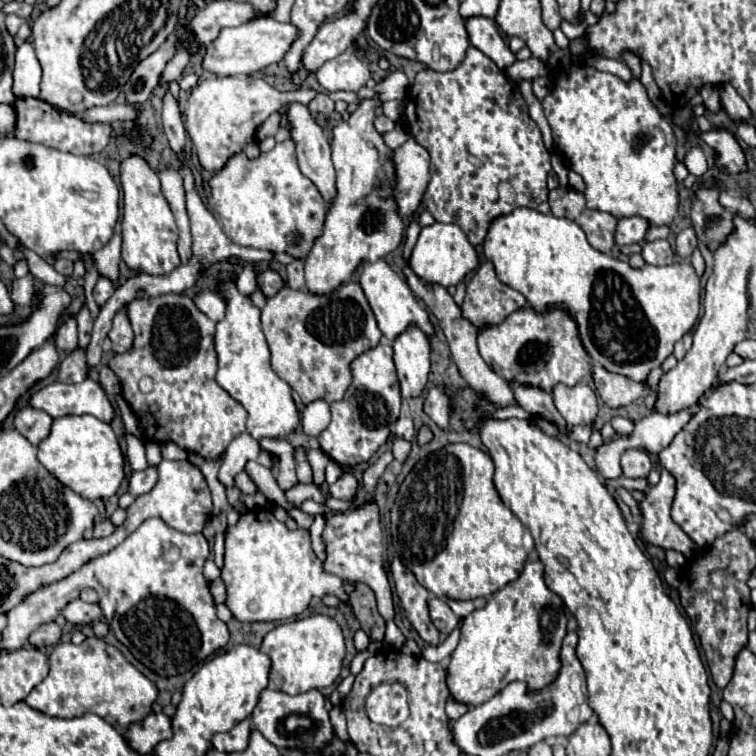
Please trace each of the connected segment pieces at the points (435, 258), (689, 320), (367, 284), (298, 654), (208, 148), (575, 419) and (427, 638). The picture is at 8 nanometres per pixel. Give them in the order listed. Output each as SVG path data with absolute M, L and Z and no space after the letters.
M433 223L421 229L421 235L411 253L409 265L415 271L415 275L421 277L423 281L449 287L449 285L457 285L459 281L463 281L469 273L473 273L479 267L479 255L459 225Z
M517 207L509 215L493 219L483 243L483 253L495 265L499 281L523 293L533 309L545 311L553 305L569 309L569 313L577 317L579 337L591 359L599 361L607 371L625 375L633 381L645 381L651 369L661 367L661 363L673 353L673 345L691 331L699 317L701 281L691 261L633 269L629 263L593 249L587 243L583 229L571 219L559 219L529 207Z
M375 261L375 263L361 263L359 267L359 285L363 287L365 291L365 297L375 313L375 319L379 323L379 329L383 331L383 335L393 341L399 333L403 333L411 323L415 323L417 327L421 327L427 335L433 335L433 327L431 327L431 321L429 321L429 315L427 311L419 305L417 297L411 293L409 285L383 261Z
M305 617L291 623L283 623L263 637L259 647L271 657L269 689L277 689L289 695L299 695L311 689L331 687L343 671L345 637L337 621L331 617Z
M207 77L193 87L185 105L185 129L197 149L197 157L203 169L219 171L229 157L243 151L253 141L255 129L275 111L281 111L287 103L297 101L305 105L314 99L317 92L300 88L293 92L273 89L261 77Z
M557 383L553 387L553 401L557 411L563 415L563 419L569 425L591 425L597 417L597 395L589 385L577 383L573 387L567 387L563 383Z
M395 557L391 563L391 577L395 581L395 591L399 595L401 607L405 609L405 615L413 625L413 629L425 643L439 645L441 643L439 631L435 629L427 609L429 591L413 577L413 573L401 563L399 557Z

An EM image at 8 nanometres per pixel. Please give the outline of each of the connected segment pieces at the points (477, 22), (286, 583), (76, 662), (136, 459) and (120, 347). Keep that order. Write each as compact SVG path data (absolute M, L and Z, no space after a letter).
M469 17L469 19L465 19L465 27L469 33L471 45L475 45L479 51L483 51L487 57L491 57L491 60L499 65L499 69L508 68L517 60L516 56L507 49L507 45L503 43L493 19Z
M251 509L241 513L237 525L225 533L225 565L221 579L227 587L225 605L237 621L283 621L309 609L313 597L337 595L345 601L343 581L329 575L311 549L307 529L287 529L273 517L271 509Z
M89 637L81 645L59 643L49 655L49 675L33 687L25 703L45 715L73 719L85 713L97 713L109 721L119 733L125 733L133 723L143 721L151 713L159 689L139 669L135 669L123 653L107 645L99 637Z
M127 435L127 461L133 471L145 471L147 459L145 459L145 445L133 435Z
M119 311L113 319L113 327L109 331L109 339L113 341L113 353L127 353L133 347L133 329L125 311Z

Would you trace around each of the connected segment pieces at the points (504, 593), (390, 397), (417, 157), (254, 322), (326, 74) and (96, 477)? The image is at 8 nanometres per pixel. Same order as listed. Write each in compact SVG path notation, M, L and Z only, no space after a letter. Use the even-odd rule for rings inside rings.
M527 559L519 579L497 591L485 607L469 613L461 625L461 639L451 655L451 665L447 667L447 685L451 697L465 705L481 705L495 693L499 693L511 681L525 681L529 689L543 689L559 669L559 649L567 633L569 611L563 599L553 593L543 581L543 563Z
M379 343L375 349L369 349L361 357L357 357L351 365L351 387L355 401L351 401L349 387L343 401L331 405L331 425L319 435L319 443L323 453L327 453L339 465L357 465L361 461L369 461L369 457L387 441L391 427L399 417L401 395L391 355L391 345Z
M409 139L395 151L395 169L397 169L397 203L401 215L407 217L415 213L421 205L425 189L429 185L429 151L419 145L415 139Z
M235 279L221 281L217 285L217 293L225 299L227 313L217 323L215 331L215 351L219 357L219 371L215 379L219 387L223 387L235 401L239 401L247 409L247 431L253 439L283 439L297 429L301 417L291 397L291 387L281 381L271 369L271 353L259 321L261 309L253 305L251 297L239 293Z
M345 51L327 61L317 71L319 85L327 91L359 91L369 79L369 67L353 51Z
M67 415L53 421L51 433L39 447L39 461L63 485L71 487L85 499L113 497L125 479L125 457L111 425L91 415Z

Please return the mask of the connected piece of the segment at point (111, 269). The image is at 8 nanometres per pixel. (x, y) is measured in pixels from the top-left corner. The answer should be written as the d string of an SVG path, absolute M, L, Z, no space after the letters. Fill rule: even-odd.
M119 225L115 229L115 235L111 237L111 241L103 249L91 253L91 259L93 259L97 271L103 277L109 277L113 283L117 283L119 265L123 263L121 258L121 229L119 229Z

